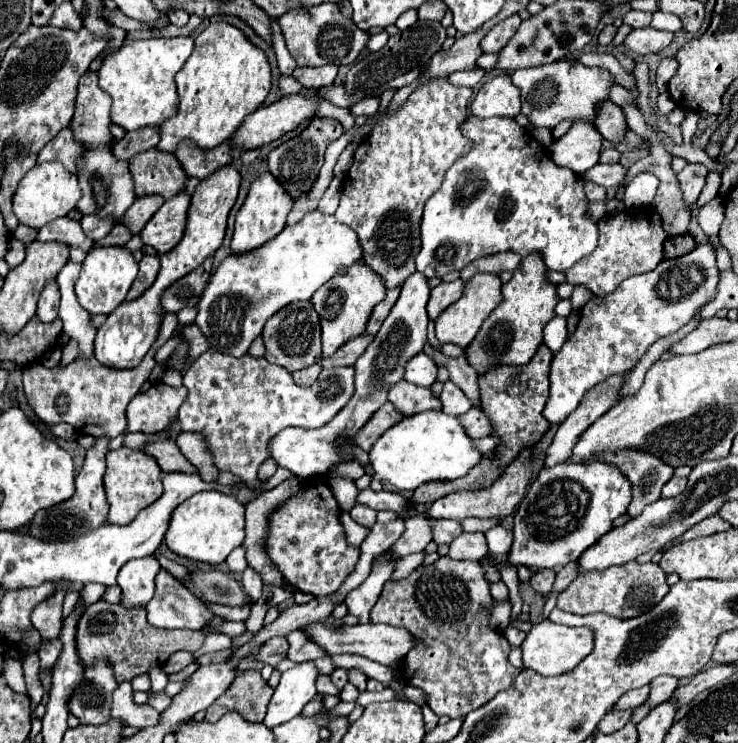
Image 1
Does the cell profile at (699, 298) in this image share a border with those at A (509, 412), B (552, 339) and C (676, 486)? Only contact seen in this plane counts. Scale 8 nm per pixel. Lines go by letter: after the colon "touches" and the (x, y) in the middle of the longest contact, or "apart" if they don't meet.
A: touches (548, 391)
B: touches (564, 344)
C: apart

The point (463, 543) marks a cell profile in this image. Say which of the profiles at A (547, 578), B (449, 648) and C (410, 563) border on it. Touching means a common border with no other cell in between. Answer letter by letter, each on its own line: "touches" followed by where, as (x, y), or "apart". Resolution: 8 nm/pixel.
A: apart
B: touches (461, 559)
C: apart

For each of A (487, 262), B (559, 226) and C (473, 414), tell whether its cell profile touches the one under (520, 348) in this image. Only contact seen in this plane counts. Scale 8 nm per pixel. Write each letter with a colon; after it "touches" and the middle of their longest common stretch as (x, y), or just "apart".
A: touches (517, 264)
B: touches (541, 257)
C: apart

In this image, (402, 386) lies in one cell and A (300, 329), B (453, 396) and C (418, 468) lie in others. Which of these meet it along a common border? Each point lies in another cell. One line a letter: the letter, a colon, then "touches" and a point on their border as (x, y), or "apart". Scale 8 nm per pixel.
A: apart
B: touches (440, 402)
C: touches (422, 411)

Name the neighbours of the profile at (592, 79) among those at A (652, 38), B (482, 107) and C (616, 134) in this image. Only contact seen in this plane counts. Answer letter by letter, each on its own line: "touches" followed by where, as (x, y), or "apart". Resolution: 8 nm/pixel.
A: apart
B: touches (520, 91)
C: touches (597, 105)

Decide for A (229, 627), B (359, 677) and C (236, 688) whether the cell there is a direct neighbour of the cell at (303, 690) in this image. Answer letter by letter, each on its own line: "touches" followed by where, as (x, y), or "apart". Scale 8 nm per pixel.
A: apart
B: apart
C: touches (267, 704)

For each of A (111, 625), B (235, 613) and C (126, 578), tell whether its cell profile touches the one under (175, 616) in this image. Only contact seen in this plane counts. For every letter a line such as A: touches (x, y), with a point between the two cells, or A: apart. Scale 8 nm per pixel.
A: touches (164, 627)
B: touches (208, 609)
C: touches (154, 586)

